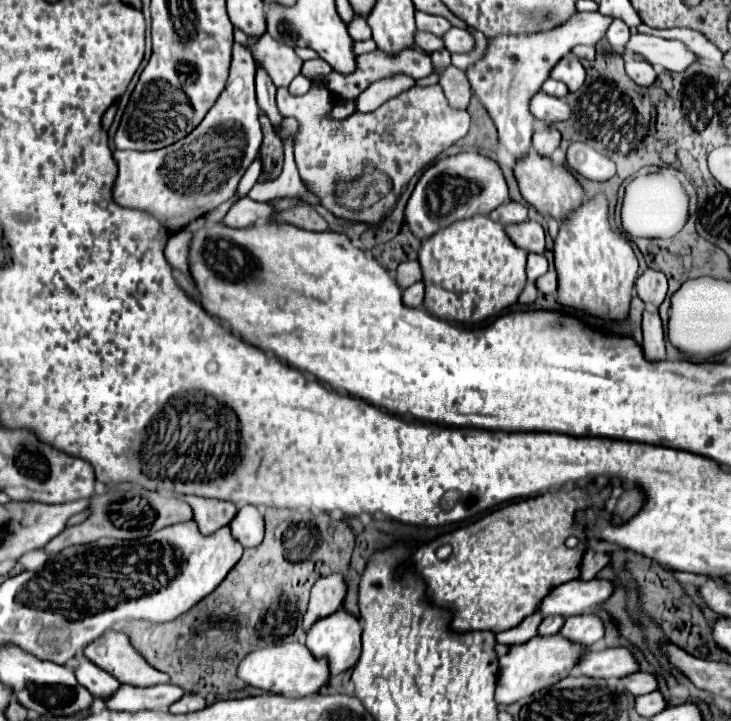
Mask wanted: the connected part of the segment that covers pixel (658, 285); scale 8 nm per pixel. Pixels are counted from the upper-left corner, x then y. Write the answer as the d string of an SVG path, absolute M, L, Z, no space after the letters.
M645 270L639 278L637 278L637 284L635 284L635 290L637 290L637 296L647 304L655 304L655 306L661 306L661 302L665 300L667 296L667 278L663 272L657 272L657 270Z

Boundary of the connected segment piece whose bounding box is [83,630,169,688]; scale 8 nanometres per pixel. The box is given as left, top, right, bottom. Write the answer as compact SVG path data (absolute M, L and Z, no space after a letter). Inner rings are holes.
M107 630L95 642L85 646L83 654L103 668L105 672L113 674L121 684L131 686L155 686L167 684L169 676L165 672L155 670L131 644L125 632Z

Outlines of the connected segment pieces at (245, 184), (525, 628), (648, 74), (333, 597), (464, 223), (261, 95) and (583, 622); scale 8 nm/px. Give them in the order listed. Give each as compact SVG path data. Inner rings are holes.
M255 158L253 160L253 164L247 168L247 172L245 172L245 176L243 176L243 180L239 182L239 196L247 196L247 192L255 186L255 182L257 182L257 178L259 178L259 174L261 174L261 160L259 158Z
M539 612L527 616L519 626L511 628L511 630L503 630L497 634L497 642L505 644L505 646L517 646L517 644L525 644L527 640L531 640L533 636L537 636L537 628L541 624L543 616Z
M627 58L625 60L625 70L627 70L629 78L639 86L651 86L657 78L657 74L655 74L655 70L649 62L637 62L637 60Z
M331 574L327 578L319 578L319 582L311 590L307 616L303 618L305 630L311 628L317 620L337 612L343 604L345 592L347 592L347 586L343 580L343 574Z
M487 216L459 220L421 244L419 264L425 282L423 308L435 318L459 324L479 324L499 316L517 302L525 288L525 258L527 252L511 244L499 222Z
M257 68L255 84L257 84L257 102L259 102L259 108L265 112L265 116L271 120L271 124L273 124L273 128L277 132L281 128L281 122L283 122L283 116L279 114L277 104L275 104L277 88L271 84L271 80L263 72L263 68Z
M579 614L579 616L569 616L565 620L561 634L573 642L583 644L585 648L591 648L603 640L605 626L603 620L595 614Z

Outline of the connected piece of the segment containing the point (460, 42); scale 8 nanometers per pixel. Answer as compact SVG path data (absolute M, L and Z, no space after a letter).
M451 28L451 32L443 36L443 42L449 52L459 52L459 54L471 52L475 48L475 38L467 30L461 30L461 28Z

